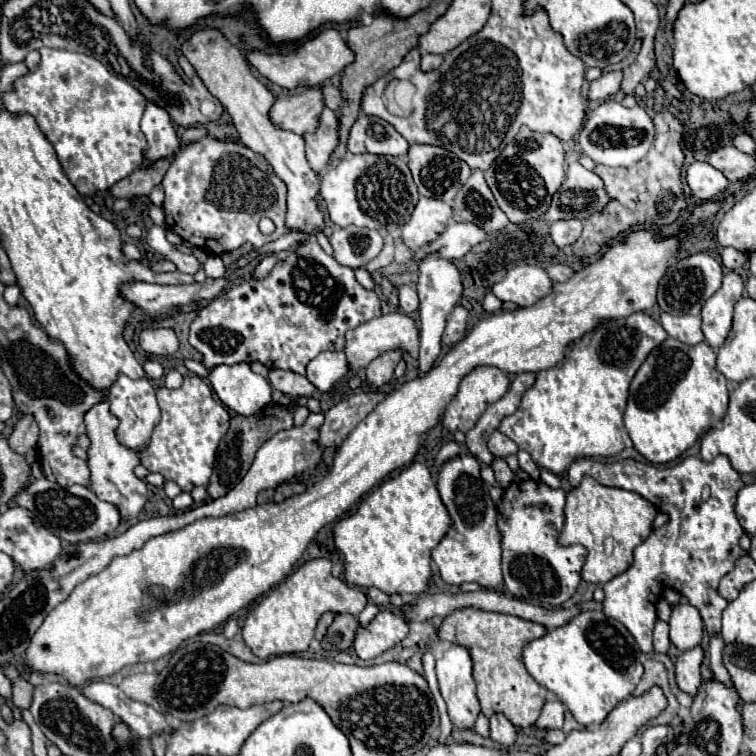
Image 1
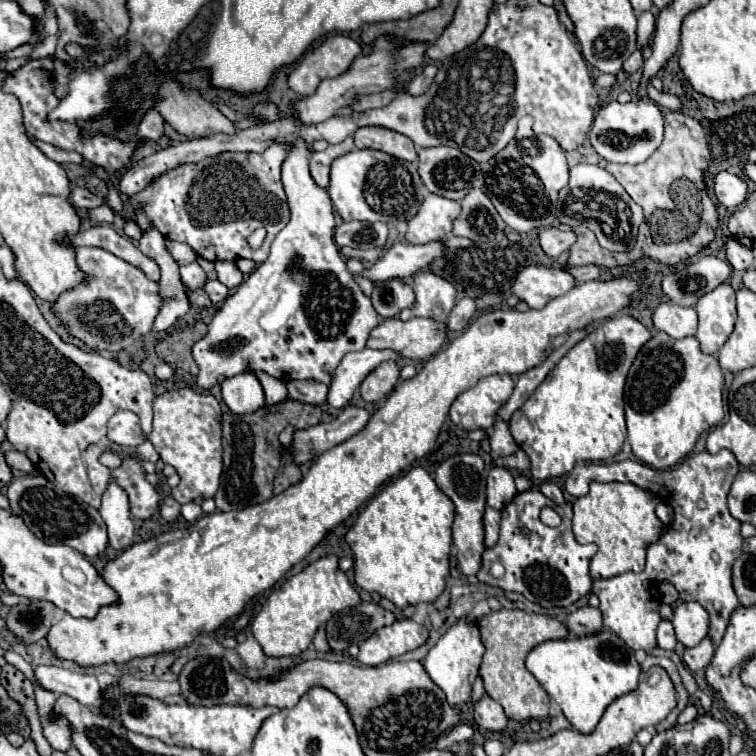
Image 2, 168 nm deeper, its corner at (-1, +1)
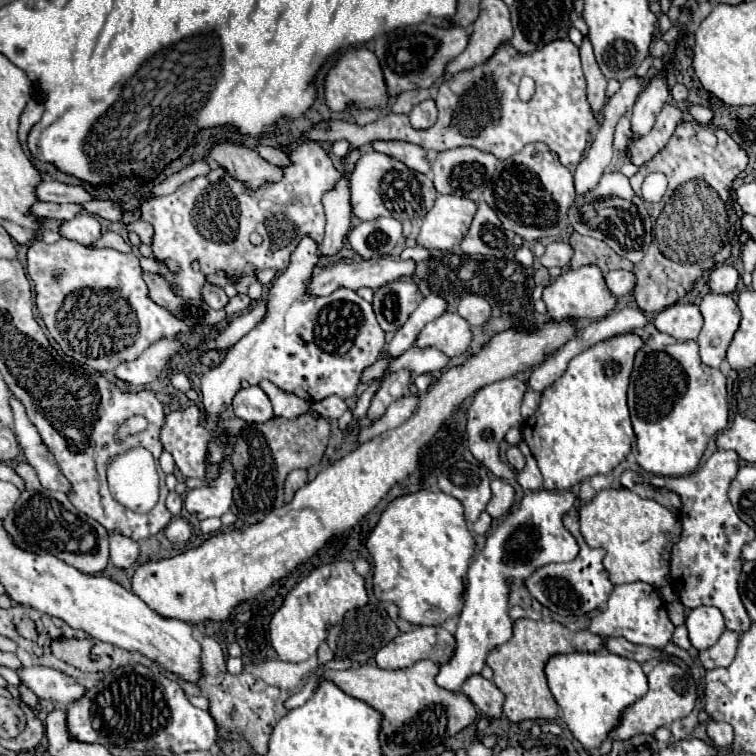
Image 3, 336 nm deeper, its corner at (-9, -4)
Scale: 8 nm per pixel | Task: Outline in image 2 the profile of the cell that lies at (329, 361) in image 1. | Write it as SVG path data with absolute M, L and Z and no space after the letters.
M363 348L357 352L349 352L343 356L343 362L331 372L331 384L329 384L329 394L327 402L333 408L343 408L357 386L363 382L363 378L381 362L385 360L397 360L399 356L391 350L371 350Z

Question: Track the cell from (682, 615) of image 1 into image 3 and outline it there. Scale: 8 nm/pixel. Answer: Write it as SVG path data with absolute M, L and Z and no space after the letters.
M717 607L691 609L685 625L689 629L691 645L697 651L703 651L703 649L715 645L717 639L721 637L721 633L725 631L725 621L723 621L723 615Z

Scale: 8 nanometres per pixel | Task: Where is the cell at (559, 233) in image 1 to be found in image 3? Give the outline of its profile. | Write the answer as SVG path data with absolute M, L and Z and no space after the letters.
M551 243L547 245L545 255L541 257L541 263L549 269L549 267L561 267L567 269L569 261L573 257L573 249L567 243Z

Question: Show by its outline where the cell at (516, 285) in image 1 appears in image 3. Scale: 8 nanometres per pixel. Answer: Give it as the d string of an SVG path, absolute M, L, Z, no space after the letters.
M583 265L579 269L569 269L561 273L551 285L543 291L543 301L547 305L547 313L553 321L579 321L579 319L599 319L607 317L617 307L617 297L607 291L605 273L597 265Z

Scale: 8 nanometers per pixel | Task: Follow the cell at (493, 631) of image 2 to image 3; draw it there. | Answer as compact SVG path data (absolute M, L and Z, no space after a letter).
M519 619L515 621L513 637L495 647L489 657L487 665L493 669L495 685L505 695L503 713L511 721L525 721L525 719L545 719L553 721L559 713L559 705L551 695L551 689L547 685L545 677L545 663L559 653L575 653L575 651L587 651L597 653L605 651L603 637L591 633L591 631L569 631L565 625L557 621L533 621L533 619Z

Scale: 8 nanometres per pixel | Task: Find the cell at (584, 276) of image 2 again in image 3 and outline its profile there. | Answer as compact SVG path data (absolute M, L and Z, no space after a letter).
M625 269L609 271L605 275L605 281L615 295L629 295L635 289L635 275L631 275L631 271L625 271Z

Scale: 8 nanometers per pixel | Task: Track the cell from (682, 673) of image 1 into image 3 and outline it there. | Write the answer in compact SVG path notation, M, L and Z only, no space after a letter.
M725 631L713 647L709 647L709 649L699 653L699 661L703 663L705 669L727 667L733 661L733 657L735 657L737 643L739 643L739 633Z

